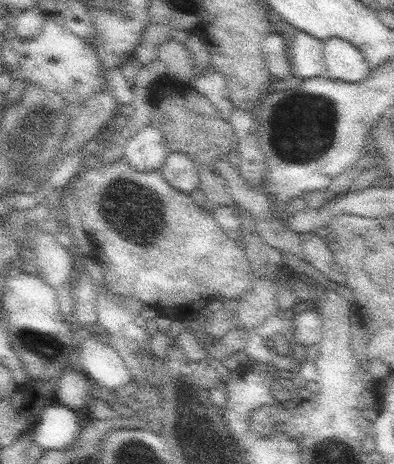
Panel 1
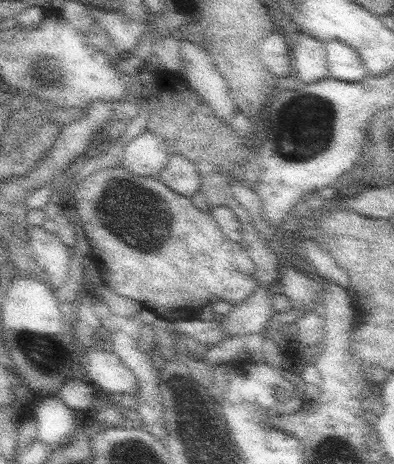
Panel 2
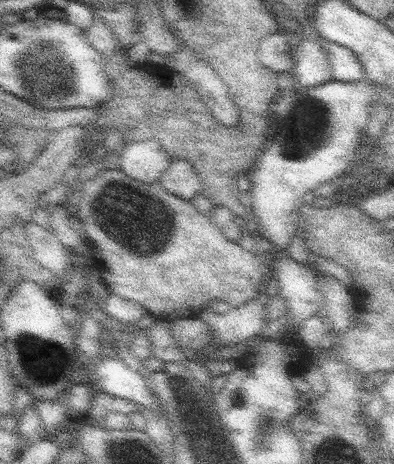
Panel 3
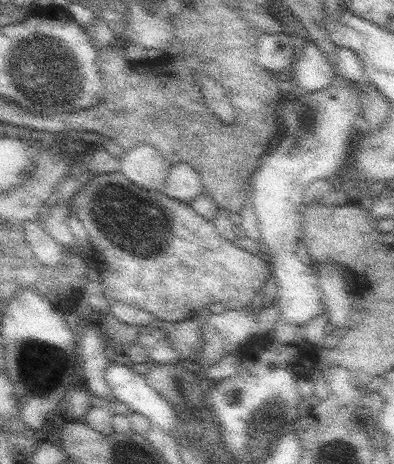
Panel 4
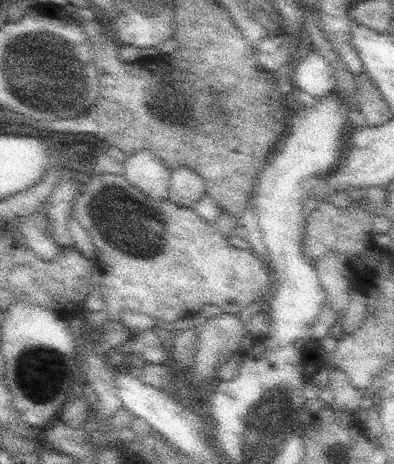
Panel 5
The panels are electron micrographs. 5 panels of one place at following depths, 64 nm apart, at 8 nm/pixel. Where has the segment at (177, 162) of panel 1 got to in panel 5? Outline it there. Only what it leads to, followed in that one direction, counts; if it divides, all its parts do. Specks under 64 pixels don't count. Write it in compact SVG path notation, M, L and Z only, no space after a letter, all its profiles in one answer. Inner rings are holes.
M179 166L171 170L167 200L179 208L193 208L197 198L205 194L205 182L189 166Z

